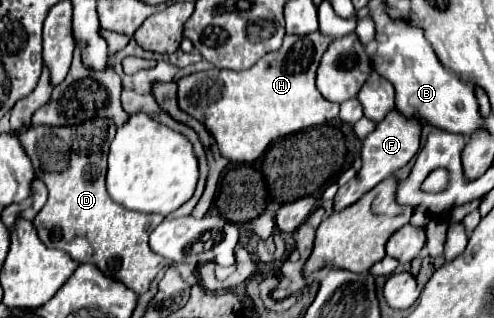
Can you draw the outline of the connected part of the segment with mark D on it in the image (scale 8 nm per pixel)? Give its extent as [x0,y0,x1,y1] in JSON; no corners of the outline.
[19,119,163,295]

